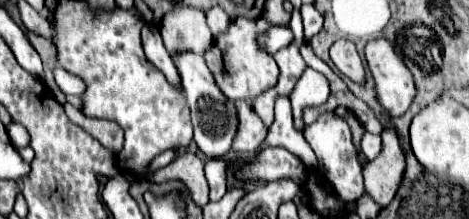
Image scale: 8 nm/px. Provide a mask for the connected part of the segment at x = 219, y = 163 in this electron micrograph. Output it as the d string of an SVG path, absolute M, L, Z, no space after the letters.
M210 159L204 171L210 183L210 201L220 201L226 195L226 161Z

